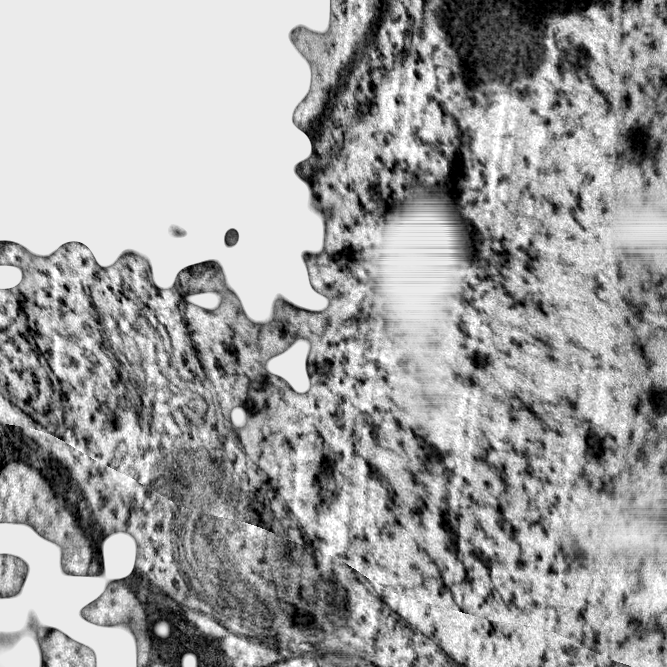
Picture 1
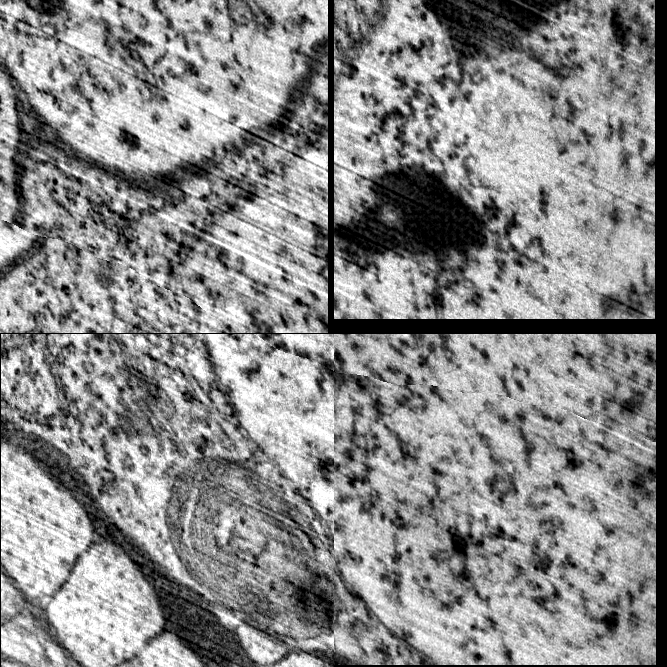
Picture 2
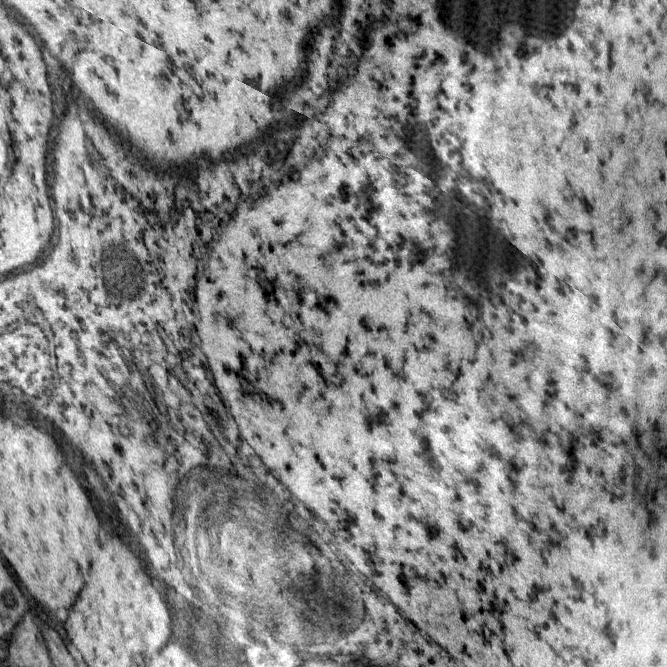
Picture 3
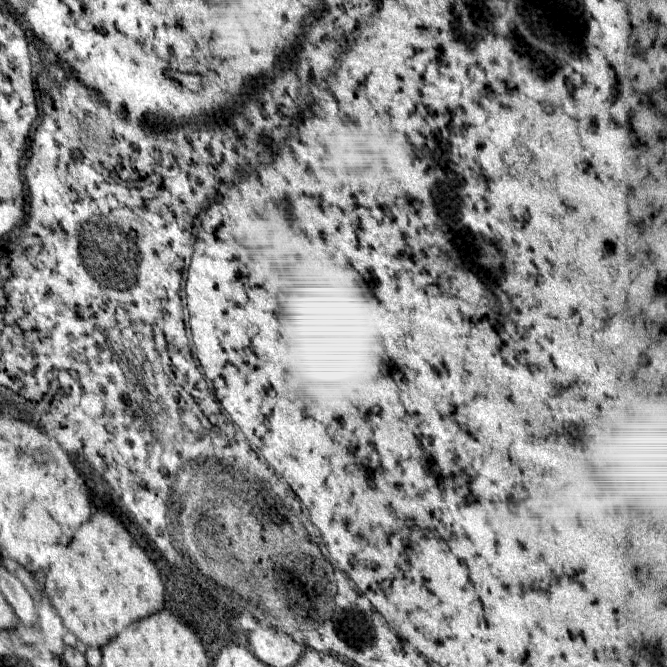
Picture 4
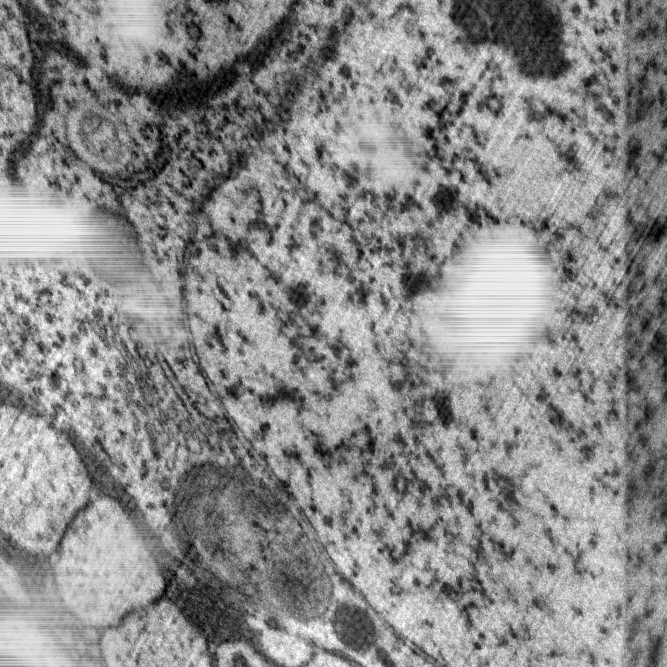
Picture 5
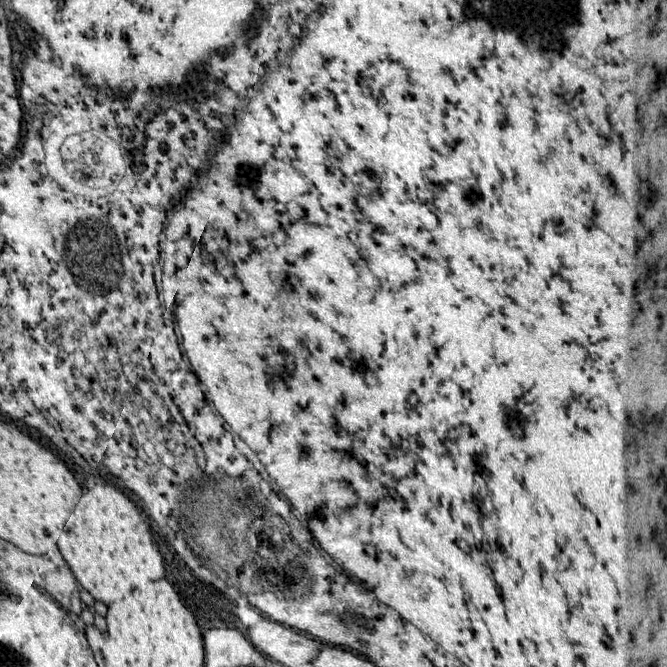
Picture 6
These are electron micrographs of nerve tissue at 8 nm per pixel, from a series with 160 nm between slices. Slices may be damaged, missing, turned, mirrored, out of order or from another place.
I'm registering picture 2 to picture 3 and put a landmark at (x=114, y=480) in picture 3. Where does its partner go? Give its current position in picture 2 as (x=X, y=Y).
(x=117, y=483)

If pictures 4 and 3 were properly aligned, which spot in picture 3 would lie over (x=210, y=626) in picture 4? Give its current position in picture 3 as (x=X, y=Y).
(x=220, y=647)

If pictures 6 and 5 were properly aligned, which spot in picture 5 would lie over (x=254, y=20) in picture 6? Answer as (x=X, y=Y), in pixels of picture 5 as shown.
(x=267, y=12)

